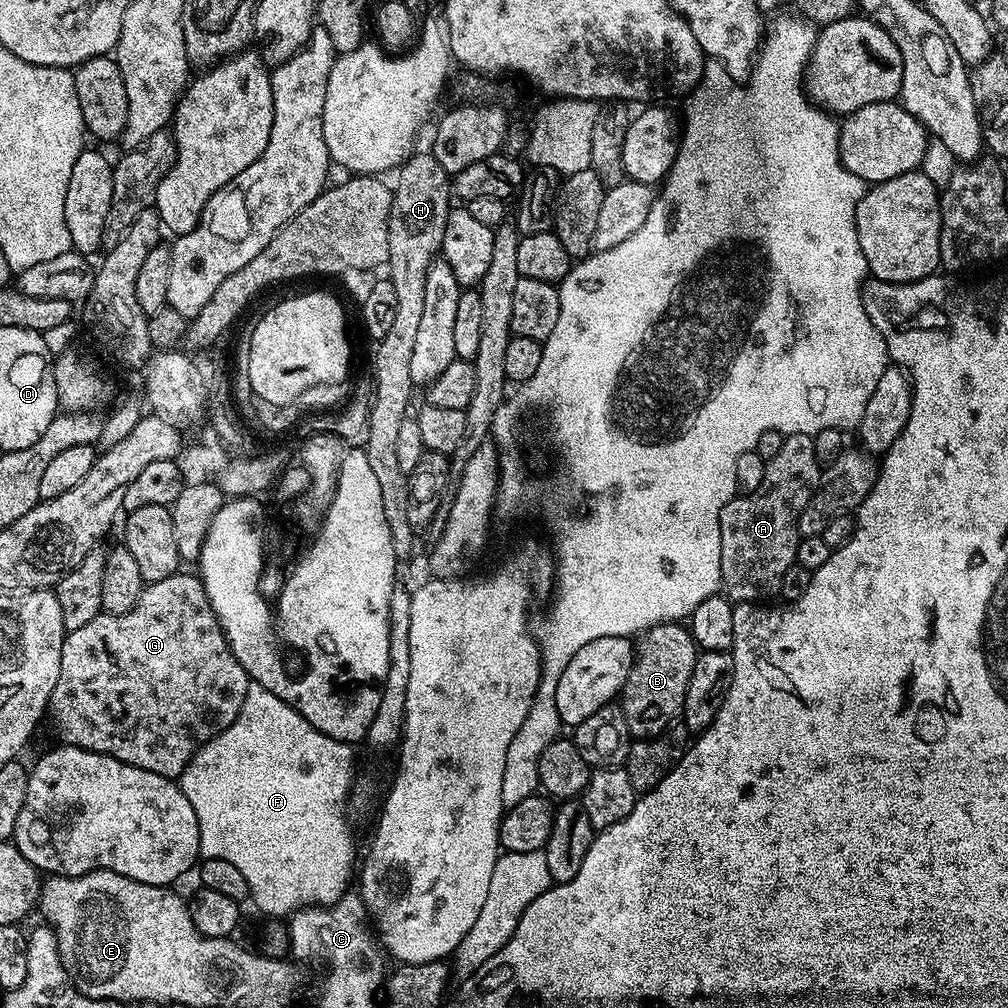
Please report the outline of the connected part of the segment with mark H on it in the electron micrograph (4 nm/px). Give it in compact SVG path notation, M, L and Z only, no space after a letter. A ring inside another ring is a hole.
M417 151L408 157L400 165L395 173L396 184L392 188L392 205L390 206L390 218L388 219L388 241L390 250L388 251L388 262L386 265L387 275L390 277L394 286L394 298L398 301L398 306L394 306L394 322L390 325L390 330L386 333L386 338L382 338L376 345L376 353L372 356L372 376L371 383L374 385L371 393L371 404L368 412L367 429L364 433L363 450L366 458L369 459L369 467L377 476L378 486L381 487L382 510L385 511L386 524L390 528L391 545L397 559L404 560L410 555L418 540L417 533L410 526L407 517L407 503L409 501L409 484L406 472L399 469L399 459L396 452L395 443L399 437L399 423L402 422L404 413L409 411L412 400L414 385L410 378L410 353L414 351L414 341L418 338L419 319L422 318L422 301L424 296L426 270L432 265L432 261L437 259L442 238L446 230L446 222L450 211L448 196L450 197L450 174L438 166L438 162L432 156L431 151Z

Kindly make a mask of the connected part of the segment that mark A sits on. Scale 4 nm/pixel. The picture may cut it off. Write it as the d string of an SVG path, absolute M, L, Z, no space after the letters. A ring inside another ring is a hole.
M793 432L785 435L782 442L782 448L777 455L766 463L766 474L762 474L762 483L759 484L758 490L753 492L746 492L743 494L733 495L730 502L726 502L726 506L722 506L720 511L720 537L722 538L722 574L720 579L722 581L723 591L726 593L729 600L733 602L760 602L765 598L764 596L776 596L780 591L780 583L782 582L782 574L786 574L786 570L790 570L790 566L796 563L796 547L800 541L800 515L802 510L808 503L811 502L812 496L818 491L820 486L820 477L822 475L822 465L818 462L818 458L814 454L814 442L812 436L807 436L801 432Z

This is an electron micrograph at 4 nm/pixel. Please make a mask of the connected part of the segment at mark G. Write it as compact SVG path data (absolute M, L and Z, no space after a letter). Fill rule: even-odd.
M178 570L170 578L162 578L162 582L145 584L144 589L140 591L139 602L126 614L112 616L108 612L101 611L100 615L86 622L86 626L65 635L62 646L62 670L58 674L58 682L54 686L50 701L50 720L52 716L53 722L56 723L56 732L64 739L61 741L65 745L113 756L130 766L138 766L154 774L176 778L192 761L192 757L201 746L215 738L223 728L229 728L234 723L237 714L240 713L250 681L246 670L240 665L238 658L234 658L226 642L222 626L210 606L210 598L206 594L199 575L192 573L191 576L190 573L184 571Z

